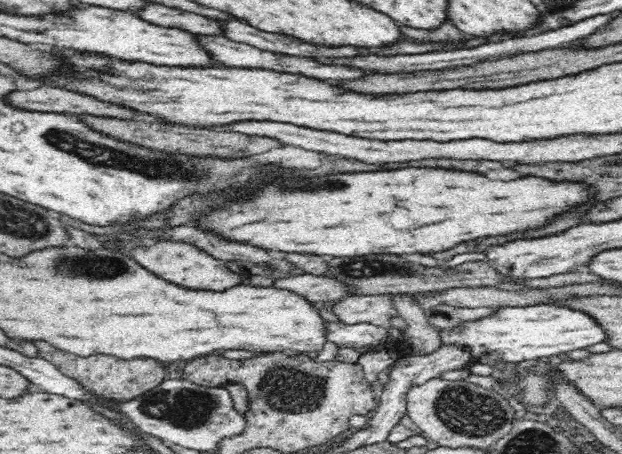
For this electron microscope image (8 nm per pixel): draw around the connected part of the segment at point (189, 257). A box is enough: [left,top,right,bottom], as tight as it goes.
[131,242,247,292]

